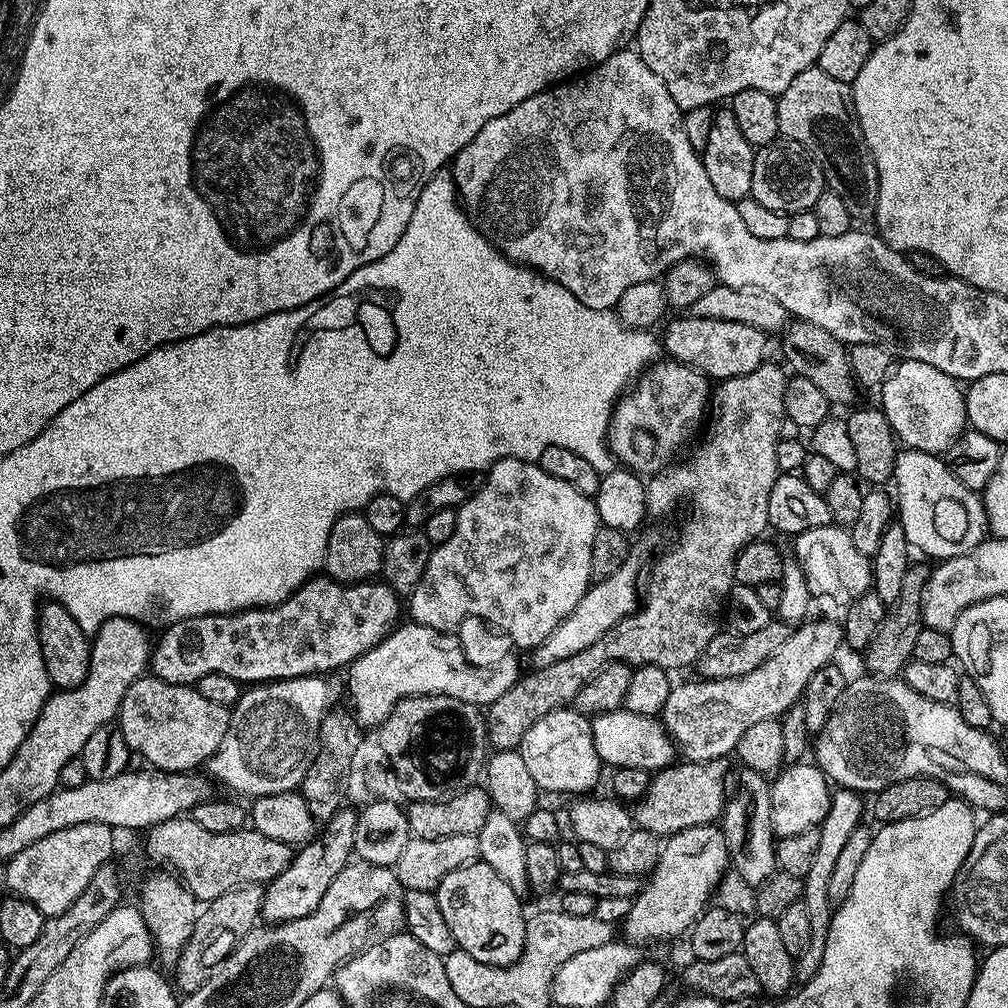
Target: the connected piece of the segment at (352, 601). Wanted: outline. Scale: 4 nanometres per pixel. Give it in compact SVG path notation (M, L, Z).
M317 574L307 580L294 594L290 594L282 601L281 604L273 604L270 608L246 608L243 612L229 614L220 612L216 616L187 616L185 620L177 620L169 623L168 629L160 636L160 641L155 641L154 647L150 652L150 672L159 680L165 680L171 684L191 684L195 685L197 680L206 678L206 674L226 674L230 678L241 682L271 682L274 680L293 680L296 676L315 676L317 674L328 674L324 672L332 672L335 668L343 669L345 666L358 659L360 656L366 655L375 644L380 644L385 636L397 627L398 621L402 616L402 600L396 595L394 589L389 584L377 582L376 580L366 580L363 584L339 584L337 580L333 580L327 574Z

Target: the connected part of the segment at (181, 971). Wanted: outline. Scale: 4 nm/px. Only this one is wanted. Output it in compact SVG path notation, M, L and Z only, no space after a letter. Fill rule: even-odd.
M245 884L242 888L231 888L226 894L207 901L199 909L196 925L189 942L176 959L174 984L181 993L196 992L210 978L210 974L228 955L236 949L241 939L257 927L261 919L260 907L264 901L264 888L259 884Z

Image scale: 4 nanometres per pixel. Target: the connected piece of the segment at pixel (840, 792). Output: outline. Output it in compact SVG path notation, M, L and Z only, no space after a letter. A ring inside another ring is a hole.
M837 787L833 791L830 810L826 810L826 818L818 825L820 833L814 859L810 870L807 870L803 876L804 895L802 899L806 906L806 915L810 918L810 946L806 946L806 950L802 950L802 954L795 957L797 981L807 982L814 979L818 974L818 966L822 966L822 954L826 950L828 927L834 911L834 905L828 901L830 898L830 874L834 871L834 865L838 863L838 854L846 847L846 841L849 840L850 834L854 834L854 830L861 827L863 820L860 819L863 816L866 816L866 800L861 793L842 787Z

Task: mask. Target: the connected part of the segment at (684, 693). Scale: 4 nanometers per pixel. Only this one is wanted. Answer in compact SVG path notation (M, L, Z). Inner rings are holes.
M811 620L789 631L782 647L774 650L774 654L770 654L770 658L766 658L758 670L750 670L750 674L729 680L696 678L693 684L677 683L673 687L670 698L666 698L662 723L672 735L672 741L685 761L724 760L731 757L736 751L738 738L742 738L743 732L750 726L763 720L780 718L788 708L801 703L806 682L810 682L814 670L833 663L835 656L832 655L842 648L842 628L839 623Z

